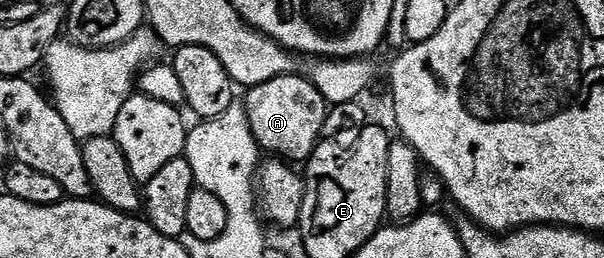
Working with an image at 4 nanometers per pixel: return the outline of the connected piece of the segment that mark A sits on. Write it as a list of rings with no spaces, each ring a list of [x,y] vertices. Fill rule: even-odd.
[[[297,74],[279,76],[275,80],[267,80],[267,84],[248,87],[244,91],[243,105],[247,112],[247,120],[251,120],[251,132],[255,136],[262,151],[271,153],[281,160],[288,160],[293,164],[304,164],[313,156],[325,133],[325,118],[329,115],[329,106],[325,97],[310,84],[308,78],[301,78]]]

